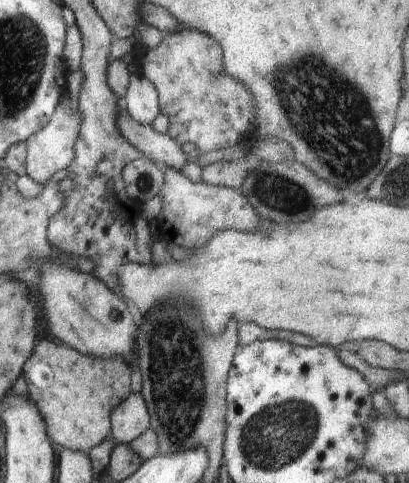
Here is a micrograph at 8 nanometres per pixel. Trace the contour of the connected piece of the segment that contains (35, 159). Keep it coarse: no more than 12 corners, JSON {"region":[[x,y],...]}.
{"region":[[67,90],[26,139],[25,167],[46,184],[70,166],[82,113]]}

